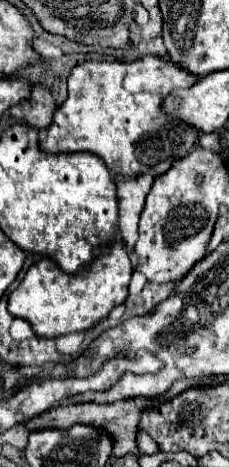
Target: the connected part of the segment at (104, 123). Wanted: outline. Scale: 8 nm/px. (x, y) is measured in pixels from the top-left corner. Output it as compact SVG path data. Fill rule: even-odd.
M142 56L136 62L122 64L122 62L82 62L72 68L68 78L68 98L66 102L54 112L54 120L46 132L46 138L40 142L42 152L92 152L100 156L106 166L118 176L140 176L164 174L174 160L184 158L188 152L194 150L198 132L192 130L188 124L178 124L174 118L160 110L160 104L166 94L174 88L188 88L198 78L192 78L186 70L170 64L168 60L156 56Z

